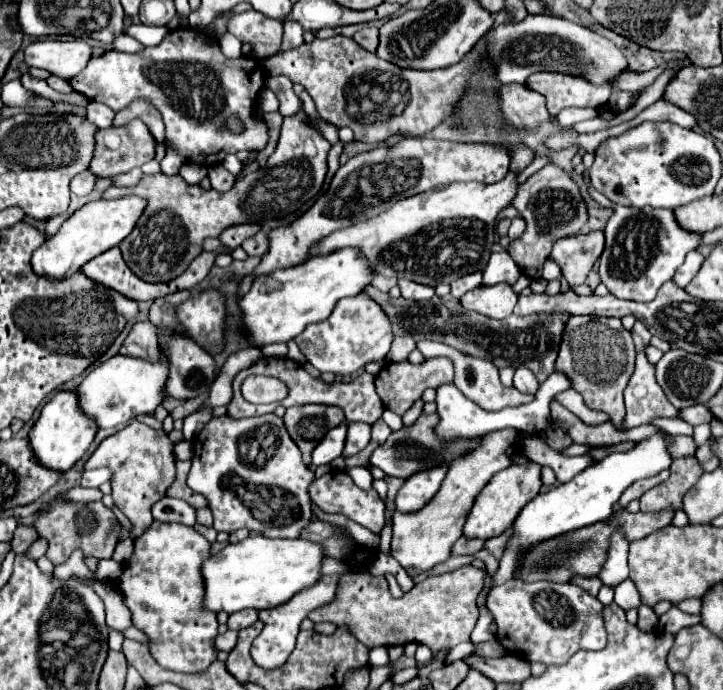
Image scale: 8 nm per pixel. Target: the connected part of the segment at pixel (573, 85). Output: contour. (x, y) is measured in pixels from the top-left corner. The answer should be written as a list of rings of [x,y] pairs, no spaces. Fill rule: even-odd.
[[[534,73],[526,81],[528,89],[542,93],[548,101],[550,115],[558,115],[566,107],[600,107],[610,97],[610,83],[594,87],[584,79],[560,73]]]

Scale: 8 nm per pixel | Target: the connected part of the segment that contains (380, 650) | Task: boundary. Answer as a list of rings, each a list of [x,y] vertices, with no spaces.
[[[374,647],[374,649],[370,649],[368,655],[370,655],[368,657],[368,667],[380,667],[380,665],[388,665],[390,663],[388,653],[386,653],[384,647]]]

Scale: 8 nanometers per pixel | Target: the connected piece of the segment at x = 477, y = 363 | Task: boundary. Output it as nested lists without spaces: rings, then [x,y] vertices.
[[[420,341],[420,343],[418,343],[418,349],[420,349],[420,353],[422,353],[424,357],[448,357],[448,359],[452,359],[454,371],[456,371],[456,375],[454,375],[454,385],[456,385],[470,401],[474,401],[476,405],[480,405],[480,407],[486,409],[486,411],[500,411],[500,409],[504,409],[504,407],[524,405],[524,403],[528,403],[528,401],[534,399],[534,395],[524,395],[524,393],[520,393],[516,387],[506,387],[506,385],[502,385],[502,381],[500,381],[500,377],[498,377],[498,367],[492,365],[492,363],[488,363],[488,361],[484,361],[484,359],[470,357],[470,355],[466,355],[466,353],[460,353],[458,349],[452,349],[452,347],[444,345],[444,343],[436,343],[436,341]]]

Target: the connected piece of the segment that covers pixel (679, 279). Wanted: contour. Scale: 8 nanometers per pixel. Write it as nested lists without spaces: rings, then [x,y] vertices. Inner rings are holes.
[[[690,251],[684,259],[684,263],[676,269],[676,275],[672,277],[672,281],[678,285],[678,287],[686,287],[690,283],[690,279],[698,273],[700,265],[702,265],[704,257],[698,253],[698,251]]]

